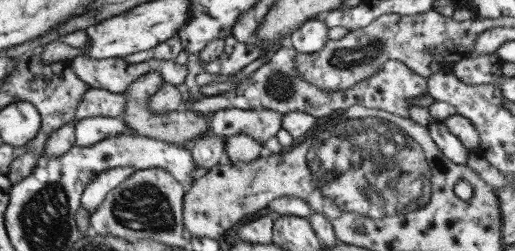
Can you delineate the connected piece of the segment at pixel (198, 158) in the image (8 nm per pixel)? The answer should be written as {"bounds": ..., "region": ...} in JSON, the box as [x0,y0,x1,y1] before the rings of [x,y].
{"bounds":[188,133,228,171],"region":[[[211,133],[196,138],[188,145],[188,150],[194,165],[202,167],[205,171],[215,164],[228,163],[223,137]]]}

